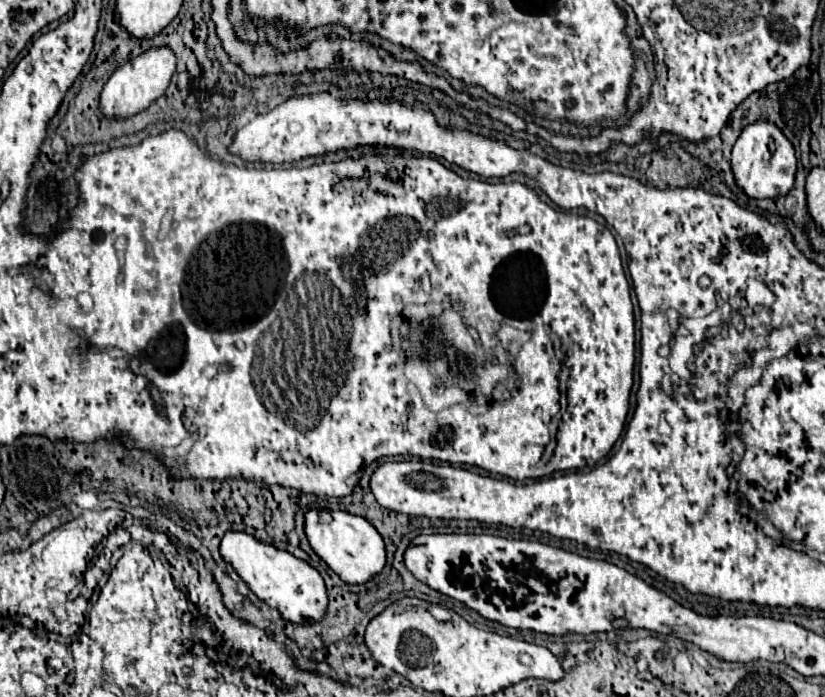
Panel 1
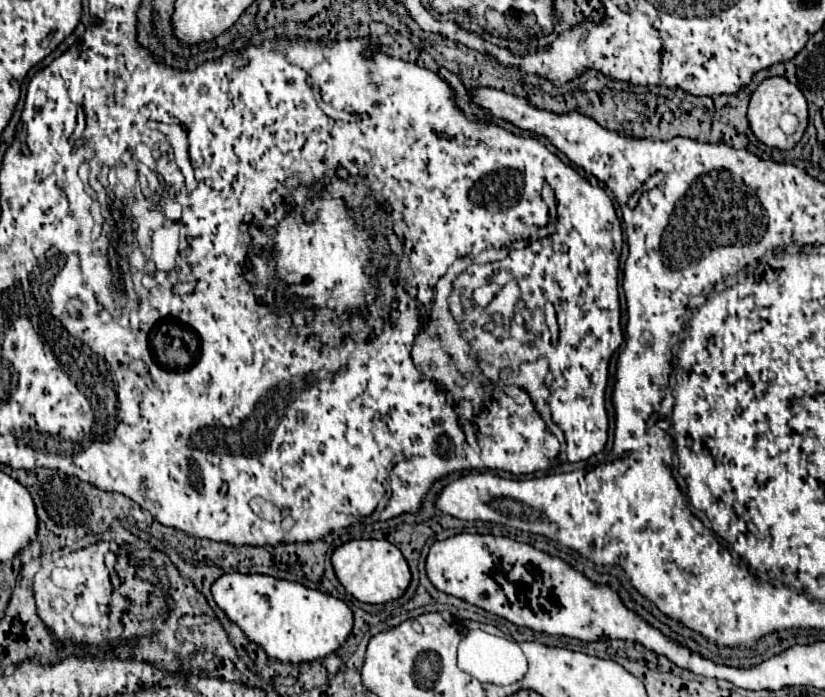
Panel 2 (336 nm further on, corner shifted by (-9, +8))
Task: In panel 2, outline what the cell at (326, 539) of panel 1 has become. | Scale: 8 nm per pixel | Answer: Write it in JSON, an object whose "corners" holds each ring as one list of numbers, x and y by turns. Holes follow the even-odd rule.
{"corners":[[351,539,333,551,331,563,341,585,363,603,387,603,399,599,411,581,405,557,387,539]]}

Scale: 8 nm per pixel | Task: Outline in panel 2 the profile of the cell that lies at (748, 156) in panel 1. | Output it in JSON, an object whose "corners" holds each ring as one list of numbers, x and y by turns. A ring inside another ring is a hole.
{"corners":[[771,77,771,79,765,79,751,95,751,101,749,101,749,111,747,111,747,119,749,119,749,127,753,131,753,135,765,143,767,147,773,147,773,149,781,149,781,151,789,151,793,149,803,133,805,133,805,127,807,127,807,101,803,97,803,93,791,85,787,79,783,77],[783,113,793,113,797,119,799,119,799,131,795,135,785,135,779,127,779,119]]}

